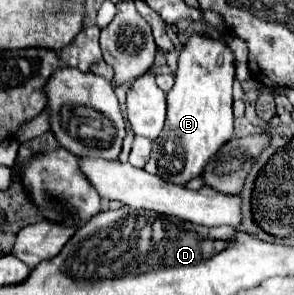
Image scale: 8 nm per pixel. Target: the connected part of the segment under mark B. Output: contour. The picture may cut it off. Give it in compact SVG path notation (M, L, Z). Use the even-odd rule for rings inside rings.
M193 35L179 55L175 85L167 93L167 121L161 135L153 141L151 157L143 167L147 173L165 179L167 183L185 185L199 177L213 155L233 139L233 53L223 41Z

